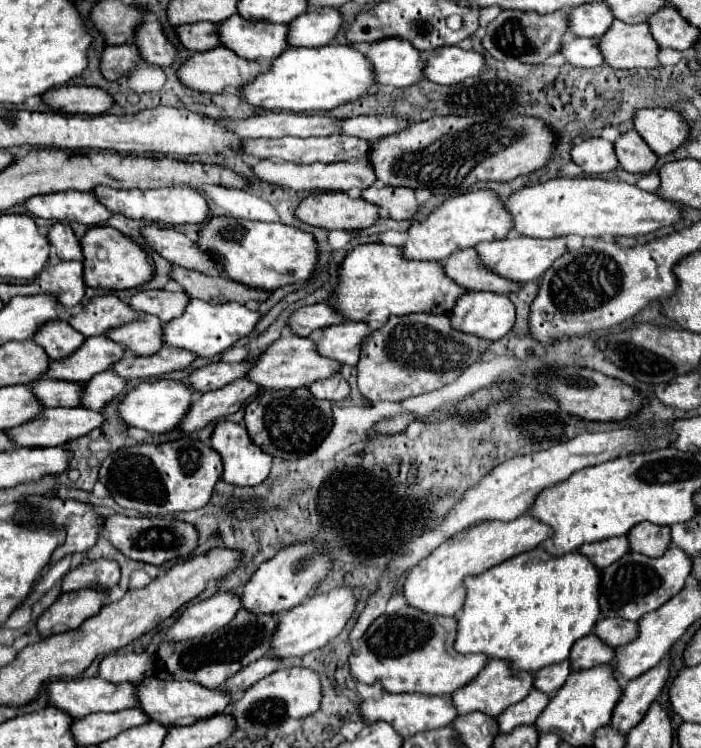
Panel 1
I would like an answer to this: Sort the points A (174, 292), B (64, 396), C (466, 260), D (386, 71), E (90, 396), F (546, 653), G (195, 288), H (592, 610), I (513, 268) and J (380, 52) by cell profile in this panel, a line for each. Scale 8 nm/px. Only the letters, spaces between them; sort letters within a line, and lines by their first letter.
A
B
C
D J
E
F H
G
I

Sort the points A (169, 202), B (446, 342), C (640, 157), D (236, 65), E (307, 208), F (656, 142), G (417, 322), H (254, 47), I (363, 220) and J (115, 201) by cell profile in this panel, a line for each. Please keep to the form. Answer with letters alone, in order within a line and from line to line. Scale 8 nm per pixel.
A J
B G
C
D
E I
F
H

